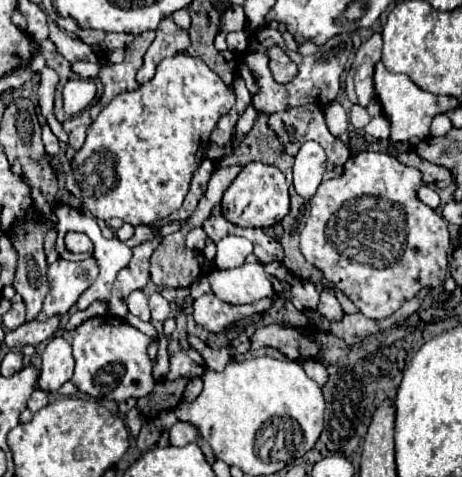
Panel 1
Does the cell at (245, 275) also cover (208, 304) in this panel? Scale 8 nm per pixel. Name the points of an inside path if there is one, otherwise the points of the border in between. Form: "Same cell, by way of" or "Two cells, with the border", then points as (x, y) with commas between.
Two cells, with the border (211, 292), (221, 301), (231, 305), (246, 305), (257, 302), (259, 299), (274, 298)

